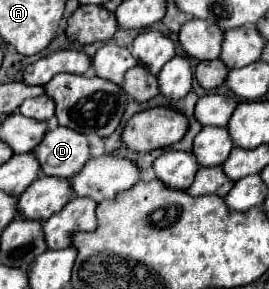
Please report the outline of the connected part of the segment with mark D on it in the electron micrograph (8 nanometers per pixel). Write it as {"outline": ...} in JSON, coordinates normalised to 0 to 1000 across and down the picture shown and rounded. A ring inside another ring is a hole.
{"outline":[[[216,433],[156,474],[119,536],[141,550],[164,606],[260,619],[335,550],[335,509],[312,467]]]}

